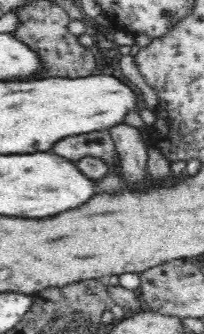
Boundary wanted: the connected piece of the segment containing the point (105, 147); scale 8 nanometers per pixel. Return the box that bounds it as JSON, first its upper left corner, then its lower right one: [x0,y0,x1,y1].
[49,130,116,166]

